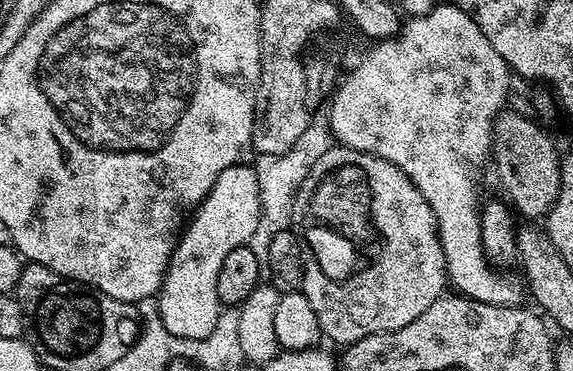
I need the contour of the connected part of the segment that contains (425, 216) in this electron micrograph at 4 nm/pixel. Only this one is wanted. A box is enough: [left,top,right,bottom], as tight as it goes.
[292,146,446,346]

